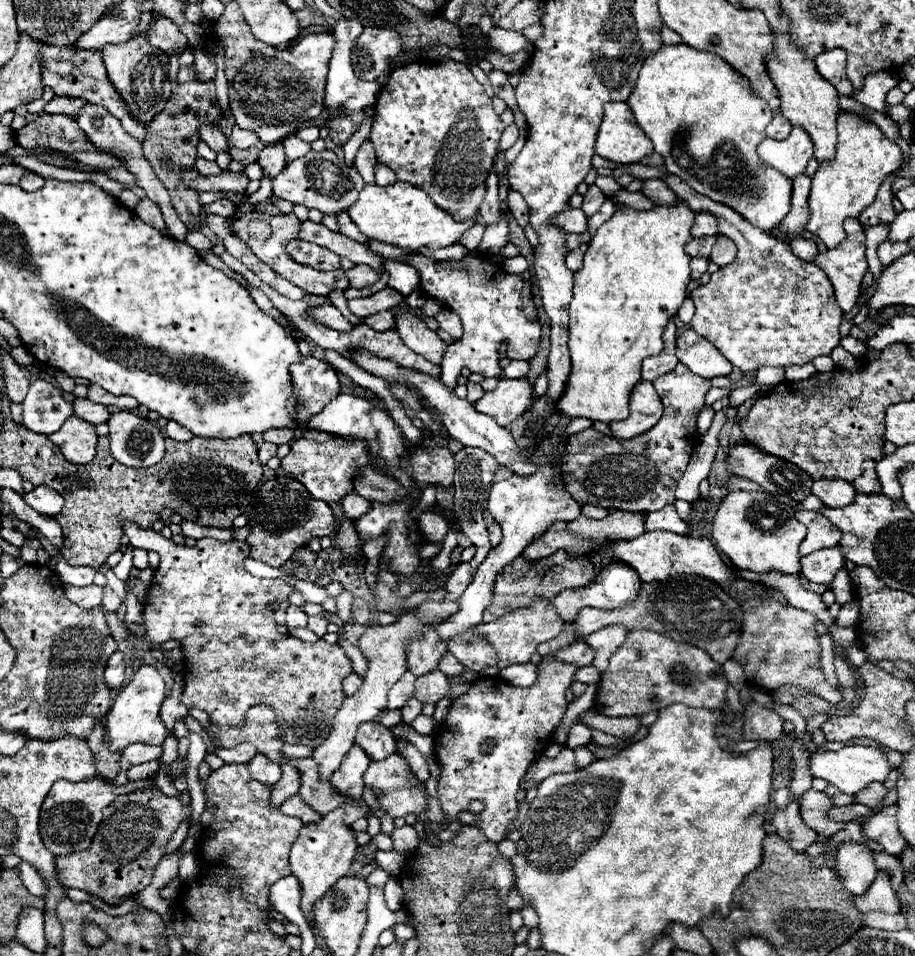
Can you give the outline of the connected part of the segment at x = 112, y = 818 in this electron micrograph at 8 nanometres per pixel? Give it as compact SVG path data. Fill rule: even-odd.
M158 789L118 795L114 803L104 809L104 821L98 827L92 847L56 859L60 881L66 887L92 893L108 905L118 905L150 885L156 865L166 855L166 843L190 813L190 805L182 805L180 799L168 797Z

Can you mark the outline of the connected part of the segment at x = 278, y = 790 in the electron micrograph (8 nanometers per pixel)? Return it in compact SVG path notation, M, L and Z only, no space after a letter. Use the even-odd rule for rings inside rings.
M292 763L282 765L282 777L280 781L272 787L272 805L280 807L290 795L298 793L300 789L300 773Z

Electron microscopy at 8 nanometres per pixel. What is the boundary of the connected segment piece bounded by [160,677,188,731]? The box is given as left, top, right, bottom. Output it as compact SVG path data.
M176 677L172 695L162 703L162 709L160 709L160 719L164 721L168 731L174 729L176 721L184 723L188 719L188 707L180 703L180 695L182 695L182 681L180 681L180 677Z

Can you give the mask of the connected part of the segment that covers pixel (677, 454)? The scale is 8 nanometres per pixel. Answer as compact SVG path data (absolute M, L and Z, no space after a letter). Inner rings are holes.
M682 363L672 373L654 381L654 389L662 399L664 415L646 433L634 439L616 439L598 433L594 427L584 429L568 439L562 457L564 487L580 505L594 503L606 509L624 511L658 511L666 503L674 503L674 489L684 475L696 441L696 411L704 405L710 381L696 377Z

